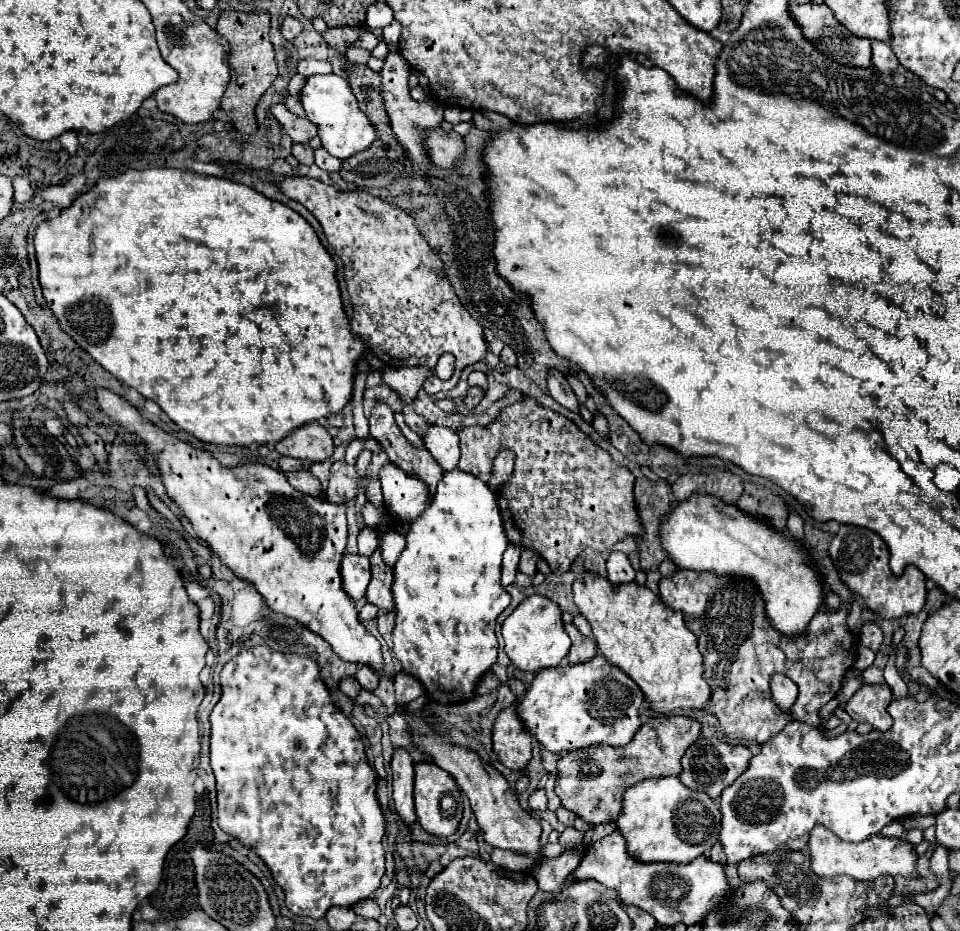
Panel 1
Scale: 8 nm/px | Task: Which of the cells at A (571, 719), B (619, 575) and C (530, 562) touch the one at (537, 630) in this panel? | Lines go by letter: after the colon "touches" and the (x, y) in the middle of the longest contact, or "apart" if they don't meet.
A: touches (550, 667)
B: apart
C: apart

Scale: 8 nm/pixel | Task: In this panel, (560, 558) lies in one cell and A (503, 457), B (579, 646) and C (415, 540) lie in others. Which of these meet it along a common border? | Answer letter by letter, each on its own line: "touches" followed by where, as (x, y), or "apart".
A: touches (494, 462)
B: apart
C: touches (501, 517)

